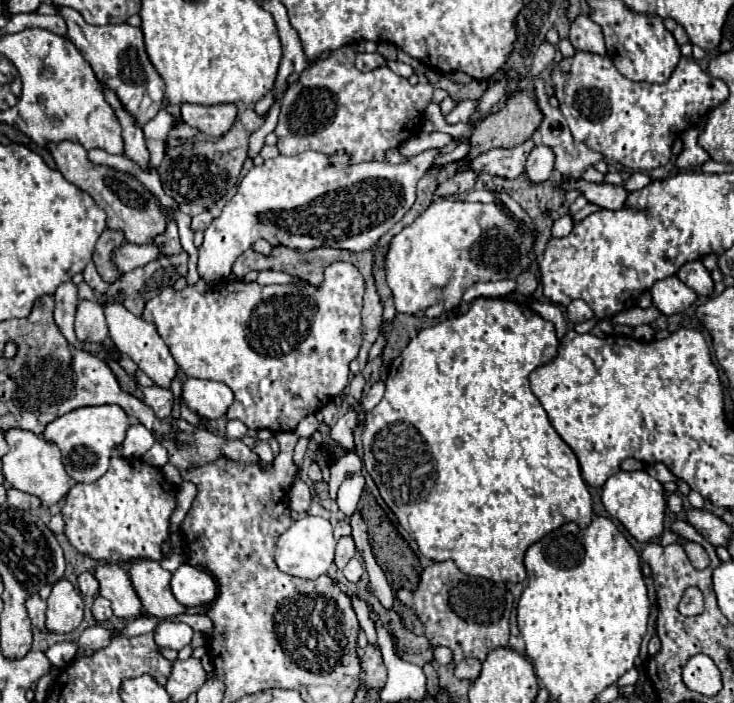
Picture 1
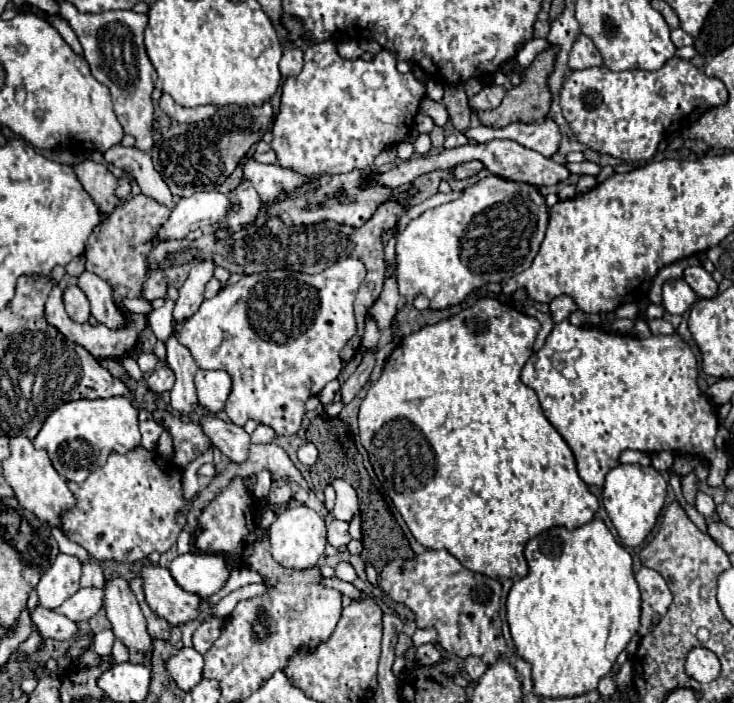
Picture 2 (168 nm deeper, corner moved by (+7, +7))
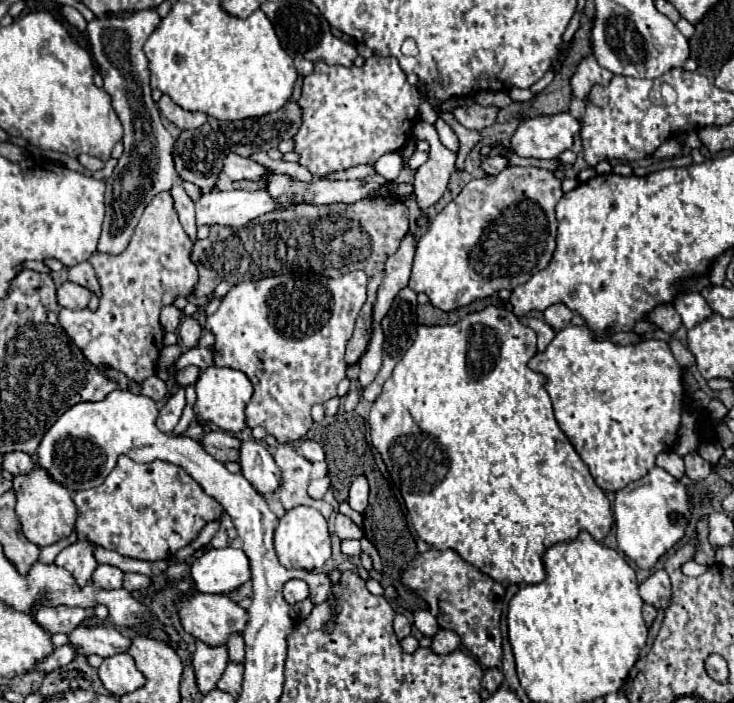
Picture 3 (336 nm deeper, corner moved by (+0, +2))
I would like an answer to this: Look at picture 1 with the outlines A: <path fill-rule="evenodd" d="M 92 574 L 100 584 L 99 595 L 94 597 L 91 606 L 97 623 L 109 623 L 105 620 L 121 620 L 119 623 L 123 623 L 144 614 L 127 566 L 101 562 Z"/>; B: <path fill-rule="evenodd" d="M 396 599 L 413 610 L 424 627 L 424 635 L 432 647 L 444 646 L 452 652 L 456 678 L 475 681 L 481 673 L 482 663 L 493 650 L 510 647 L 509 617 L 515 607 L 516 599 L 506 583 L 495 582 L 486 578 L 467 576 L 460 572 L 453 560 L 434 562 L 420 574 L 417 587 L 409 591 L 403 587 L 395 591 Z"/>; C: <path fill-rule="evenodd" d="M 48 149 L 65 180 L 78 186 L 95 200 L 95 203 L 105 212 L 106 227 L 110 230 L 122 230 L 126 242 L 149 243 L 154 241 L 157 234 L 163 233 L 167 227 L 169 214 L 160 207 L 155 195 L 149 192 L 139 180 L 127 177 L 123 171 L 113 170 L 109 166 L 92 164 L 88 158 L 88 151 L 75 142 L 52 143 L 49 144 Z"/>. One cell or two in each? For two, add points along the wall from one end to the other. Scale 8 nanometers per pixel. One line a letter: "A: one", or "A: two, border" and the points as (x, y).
A: two, border (99, 595), (102, 595), (110, 604), (113, 619)
B: two, border (482, 662), (474, 657), (467, 657), (455, 665)
C: one

